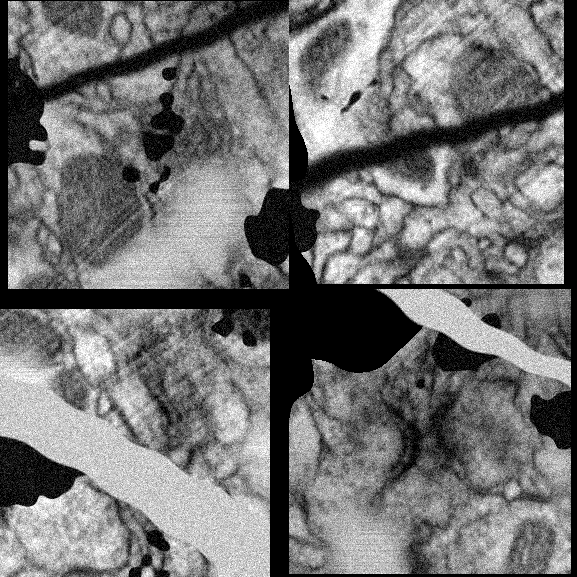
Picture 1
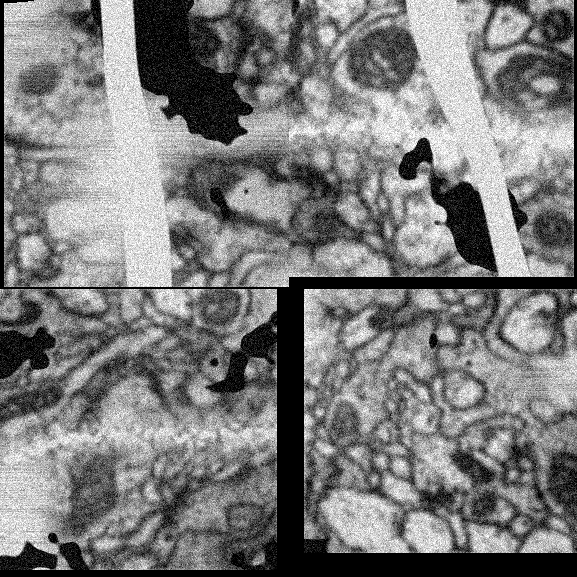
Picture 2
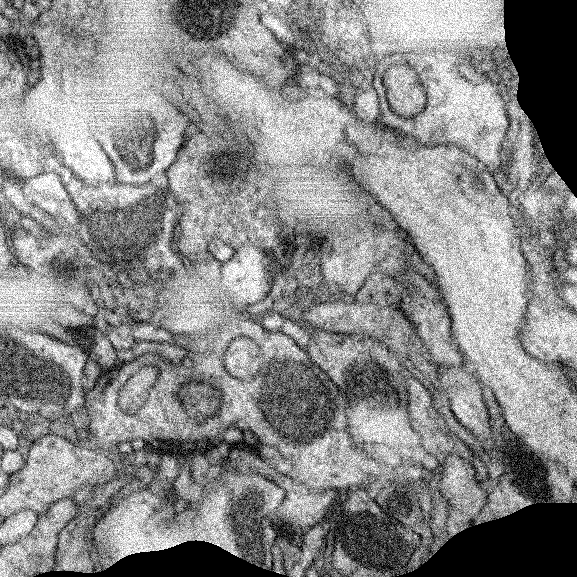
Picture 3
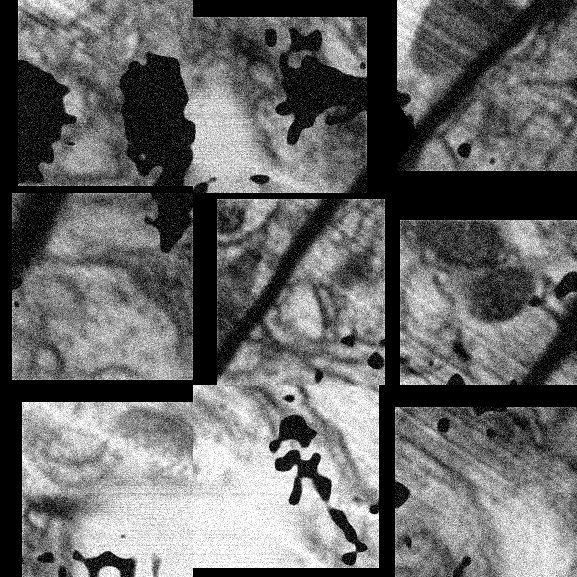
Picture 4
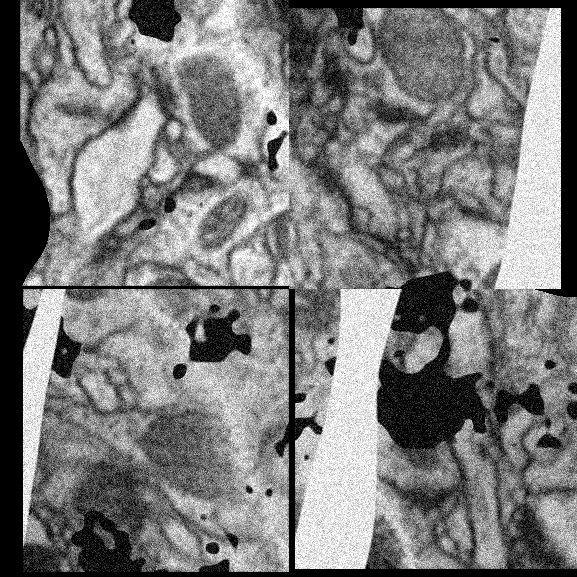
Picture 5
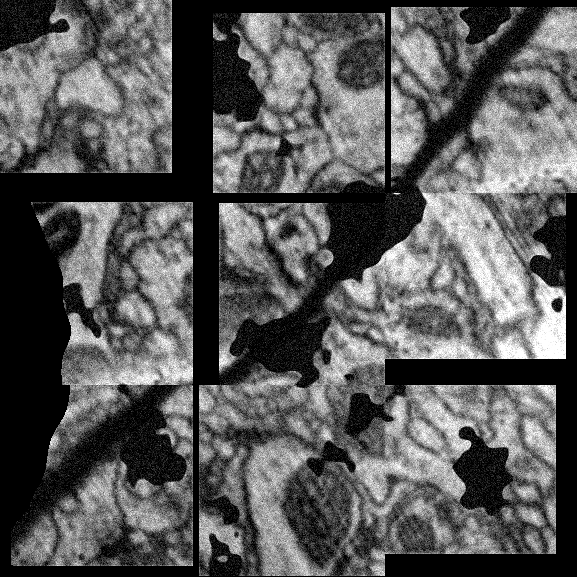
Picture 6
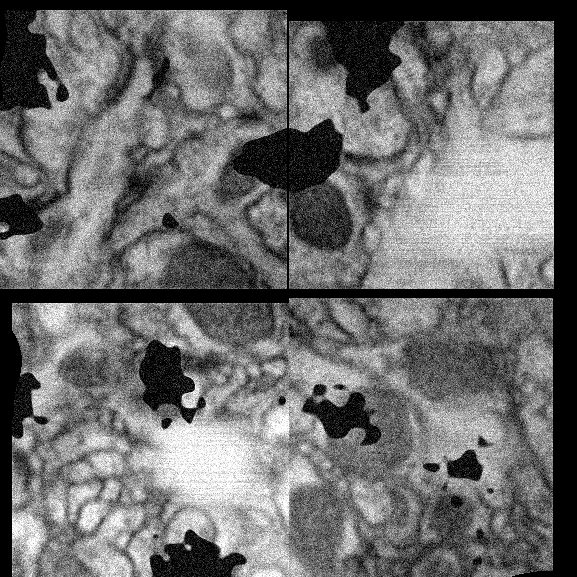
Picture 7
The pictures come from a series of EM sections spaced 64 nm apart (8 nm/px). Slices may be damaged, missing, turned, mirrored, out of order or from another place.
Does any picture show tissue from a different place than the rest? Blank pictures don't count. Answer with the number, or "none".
2

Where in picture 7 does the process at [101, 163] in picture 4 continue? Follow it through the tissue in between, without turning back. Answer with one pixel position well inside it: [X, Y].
[153, 123]

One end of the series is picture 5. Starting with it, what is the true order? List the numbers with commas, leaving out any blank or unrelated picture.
5, 7, 1, 6, 4, 3

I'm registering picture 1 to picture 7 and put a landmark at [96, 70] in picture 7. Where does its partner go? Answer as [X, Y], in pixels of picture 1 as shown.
[379, 449]

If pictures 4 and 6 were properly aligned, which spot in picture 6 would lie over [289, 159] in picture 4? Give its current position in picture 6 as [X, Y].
[161, 303]

